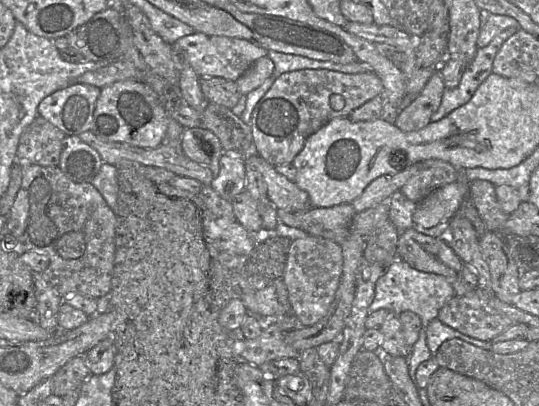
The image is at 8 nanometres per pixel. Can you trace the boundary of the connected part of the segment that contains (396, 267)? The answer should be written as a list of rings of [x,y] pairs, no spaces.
[[[394,260],[385,274],[375,284],[375,296],[369,306],[369,313],[379,309],[387,309],[393,314],[392,316],[398,316],[404,311],[412,311],[421,319],[419,337],[406,357],[409,366],[409,375],[412,379],[418,366],[432,357],[432,353],[428,349],[426,342],[428,324],[433,319],[438,319],[439,311],[453,296],[455,296],[453,286],[445,277],[419,271],[401,260]]]

